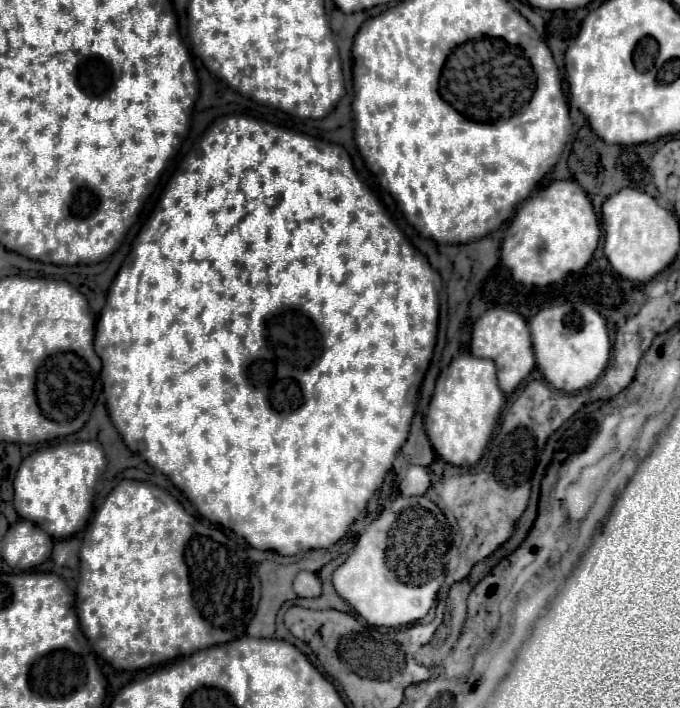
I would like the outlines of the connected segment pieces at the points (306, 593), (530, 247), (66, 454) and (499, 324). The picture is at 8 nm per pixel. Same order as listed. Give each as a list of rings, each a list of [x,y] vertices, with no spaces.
[[[300,571],[294,579],[294,591],[298,597],[318,597],[320,595],[320,581],[316,573]]]
[[[574,179],[554,181],[520,205],[506,229],[500,259],[516,283],[544,287],[582,271],[592,259],[598,239],[600,227],[586,191]]]
[[[70,441],[42,447],[28,455],[14,479],[14,509],[22,519],[36,523],[54,539],[66,539],[84,531],[94,485],[106,467],[98,441]]]
[[[488,309],[472,327],[472,339],[470,339],[470,351],[476,357],[486,357],[496,363],[498,371],[498,387],[510,395],[534,369],[534,351],[532,351],[532,339],[526,321],[506,309]]]

